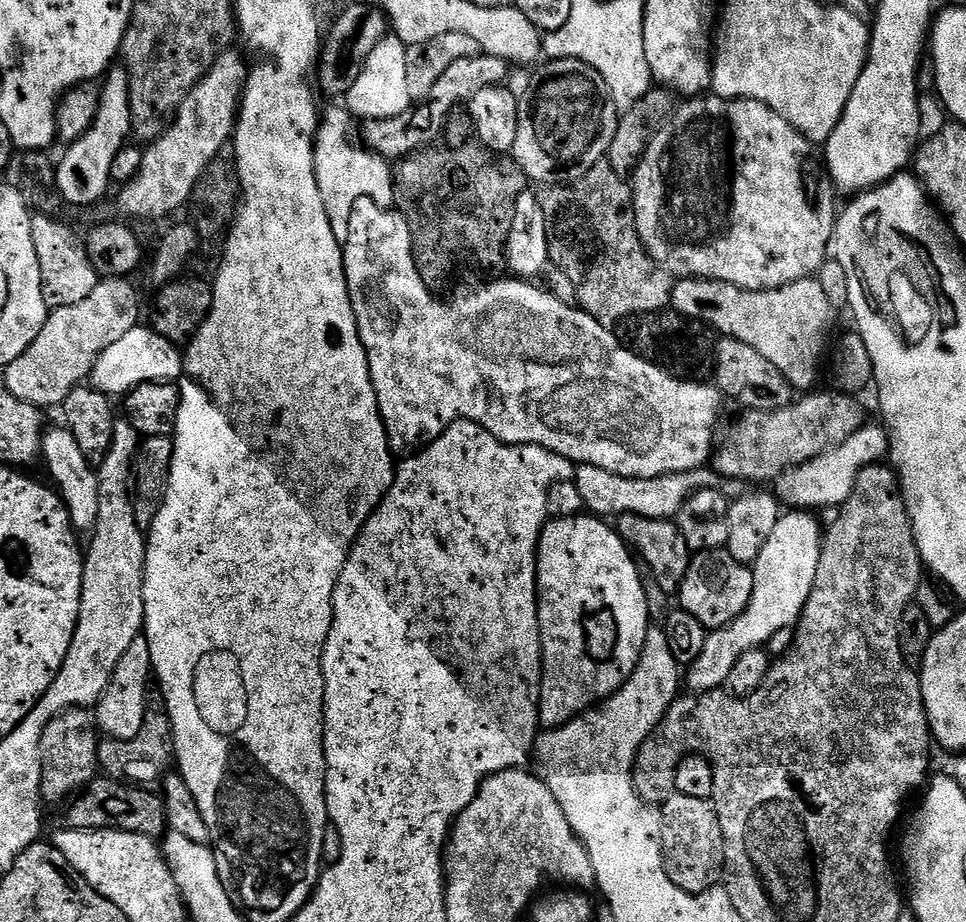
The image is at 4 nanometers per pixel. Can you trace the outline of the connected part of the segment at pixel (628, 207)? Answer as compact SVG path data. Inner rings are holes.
M607 159L598 161L582 178L569 184L558 184L543 193L542 203L546 214L548 259L568 272L568 280L576 287L575 303L605 326L615 326L618 321L639 312L662 312L672 303L674 277L644 248L636 229L632 185L608 165Z

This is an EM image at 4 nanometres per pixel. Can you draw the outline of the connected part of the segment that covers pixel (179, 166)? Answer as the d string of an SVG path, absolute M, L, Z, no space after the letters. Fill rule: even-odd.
M225 50L214 66L188 91L172 125L164 135L143 149L142 166L134 179L119 189L120 208L140 220L160 220L187 205L198 178L231 141L236 131L236 113L249 69L233 50Z

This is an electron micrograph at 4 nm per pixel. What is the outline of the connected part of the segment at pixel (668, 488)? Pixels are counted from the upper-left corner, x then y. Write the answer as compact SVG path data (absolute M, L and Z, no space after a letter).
M581 464L575 469L574 479L578 486L578 491L582 494L582 502L589 513L600 518L619 518L621 516L645 516L646 518L658 518L667 520L675 517L676 511L684 504L684 499L697 492L700 488L715 488L718 484L718 477L715 472L707 467L695 468L689 472L675 472L666 474L658 478L626 478L625 476L615 476L598 466Z

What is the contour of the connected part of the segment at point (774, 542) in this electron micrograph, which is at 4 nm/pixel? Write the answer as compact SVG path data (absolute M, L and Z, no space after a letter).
M792 510L781 515L778 526L770 533L770 539L766 546L762 546L762 554L758 554L755 565L752 568L754 574L754 594L750 598L750 606L733 624L725 628L709 631L706 638L706 646L702 646L702 654L693 664L686 668L686 688L689 693L714 692L723 689L730 678L730 669L746 650L753 646L767 645L774 638L774 634L788 632L804 614L804 607L810 598L810 590L814 586L814 574L818 570L818 558L820 557L820 541L822 539L822 524L815 520L815 515L804 510Z

